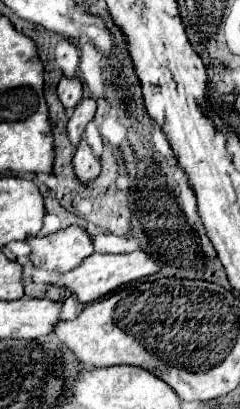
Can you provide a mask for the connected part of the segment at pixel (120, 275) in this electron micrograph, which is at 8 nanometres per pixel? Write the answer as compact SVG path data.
M129 252L129 254L91 254L89 258L83 260L83 264L67 274L61 274L61 278L55 282L57 286L65 286L69 288L81 302L95 302L111 292L115 292L117 288L141 280L145 276L151 276L159 272L159 262L145 254L145 252Z

